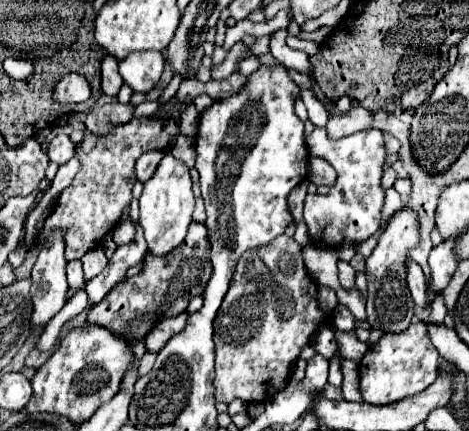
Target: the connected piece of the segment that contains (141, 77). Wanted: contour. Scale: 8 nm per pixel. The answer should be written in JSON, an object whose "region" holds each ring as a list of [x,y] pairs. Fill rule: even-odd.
{"region":[[[137,51],[129,53],[123,61],[119,61],[119,73],[133,91],[147,93],[159,83],[163,63],[165,63],[163,53]]]}

